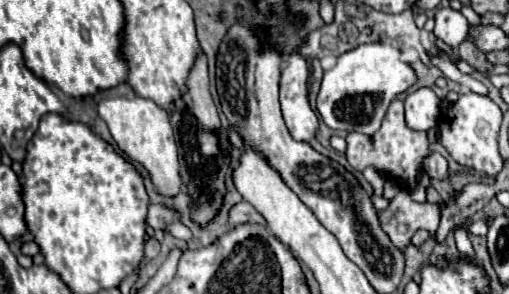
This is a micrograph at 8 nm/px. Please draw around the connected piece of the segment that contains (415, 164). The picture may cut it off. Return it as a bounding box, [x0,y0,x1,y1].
[346,99,430,187]

